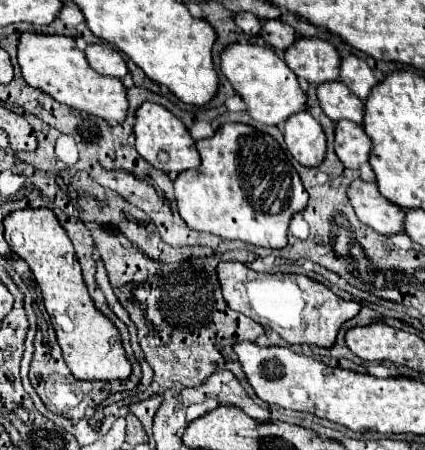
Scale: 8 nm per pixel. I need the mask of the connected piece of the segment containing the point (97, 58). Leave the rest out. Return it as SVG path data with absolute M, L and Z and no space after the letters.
M91 44L85 48L85 56L89 66L99 74L113 78L123 78L127 74L127 66L121 52L109 44Z

